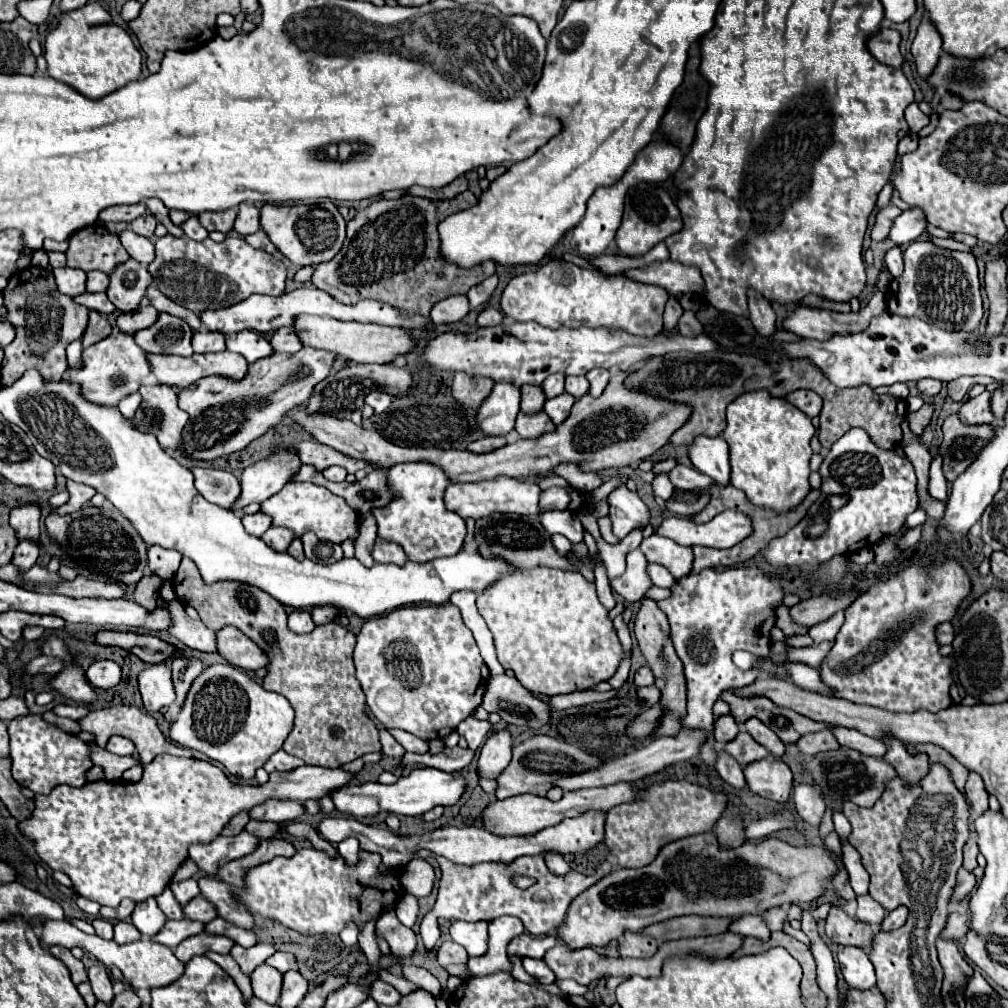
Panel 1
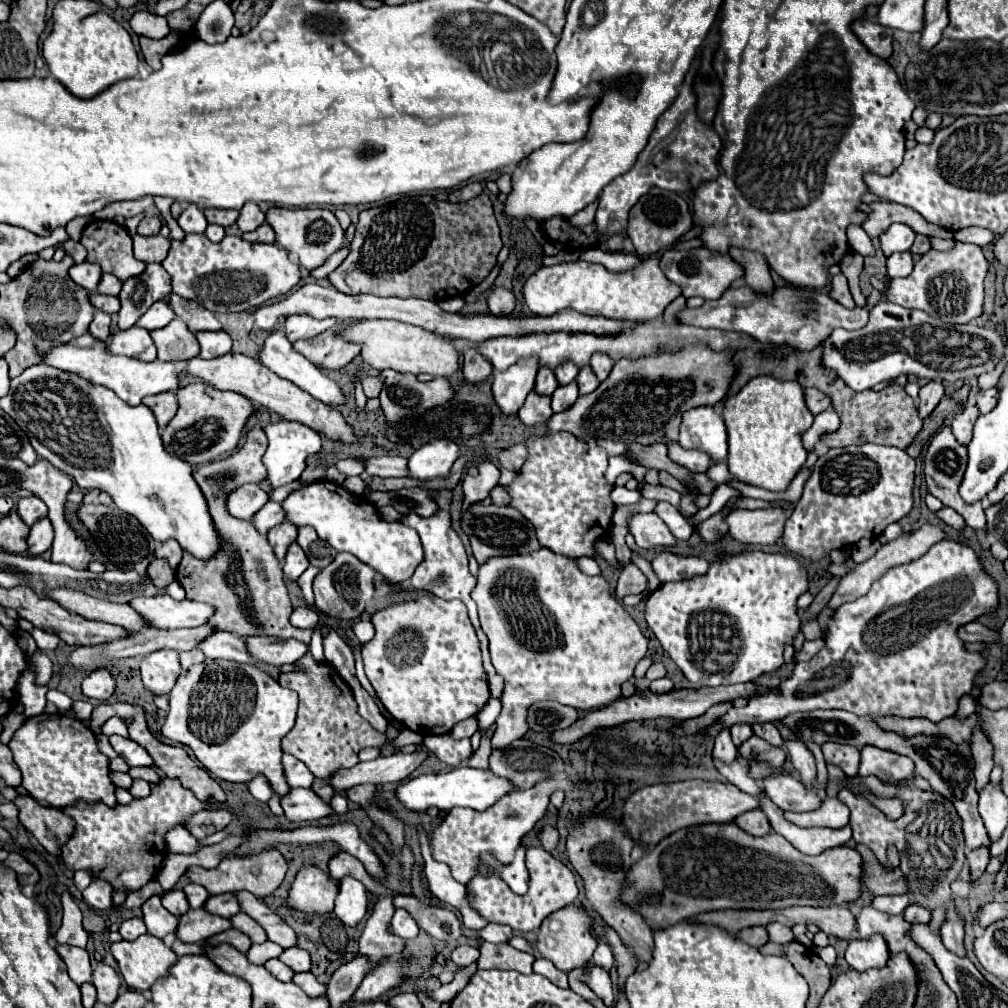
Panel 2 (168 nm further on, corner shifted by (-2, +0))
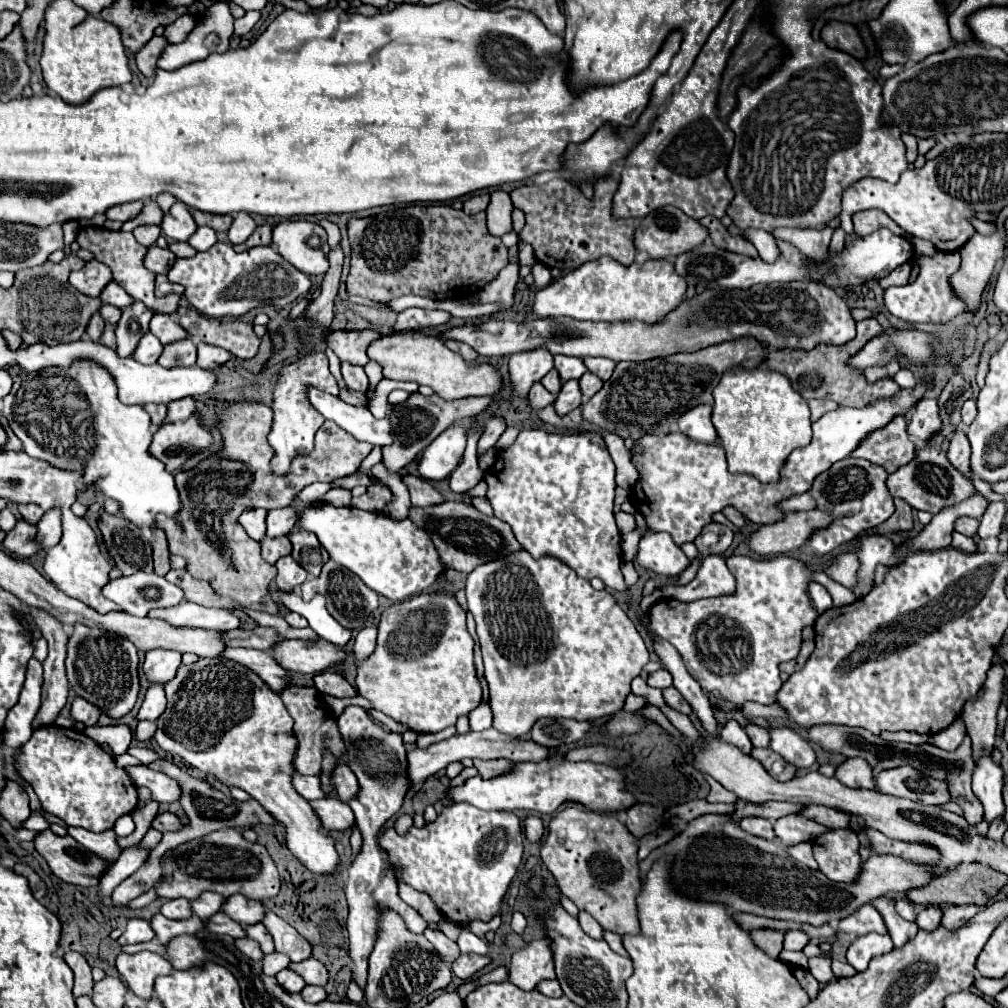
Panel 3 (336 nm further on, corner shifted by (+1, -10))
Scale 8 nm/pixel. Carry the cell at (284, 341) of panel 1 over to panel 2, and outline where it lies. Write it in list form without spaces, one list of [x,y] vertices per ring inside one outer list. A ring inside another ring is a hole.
[[[293,315],[293,317],[287,317],[287,337],[291,339],[291,343],[299,339],[309,339],[333,327],[335,323],[337,319],[313,319],[309,315]]]

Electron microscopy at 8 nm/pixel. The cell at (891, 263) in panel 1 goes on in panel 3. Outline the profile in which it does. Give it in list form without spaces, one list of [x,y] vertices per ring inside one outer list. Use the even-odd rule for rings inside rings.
[[[906,263],[906,265],[900,265],[898,269],[894,269],[888,277],[884,277],[884,279],[880,279],[880,287],[882,289],[888,289],[888,287],[892,287],[892,285],[906,285],[908,283],[908,277],[910,277],[910,263]]]

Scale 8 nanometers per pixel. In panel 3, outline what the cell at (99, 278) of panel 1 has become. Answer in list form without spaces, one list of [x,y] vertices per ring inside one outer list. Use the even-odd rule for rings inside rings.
[[[110,283],[110,285],[106,285],[106,289],[100,293],[100,301],[102,303],[110,303],[110,305],[114,305],[114,307],[126,307],[126,305],[130,305],[134,299],[118,285],[118,283]]]

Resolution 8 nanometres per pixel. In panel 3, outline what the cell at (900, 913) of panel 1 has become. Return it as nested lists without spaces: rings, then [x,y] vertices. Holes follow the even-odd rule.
[[[926,907],[926,909],[922,909],[922,911],[918,913],[918,917],[916,917],[916,925],[918,925],[920,929],[934,931],[934,929],[938,929],[940,919],[942,919],[942,911],[940,911],[940,907]]]

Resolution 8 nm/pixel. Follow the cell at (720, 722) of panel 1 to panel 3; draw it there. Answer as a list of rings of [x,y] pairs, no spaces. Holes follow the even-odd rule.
[[[728,721],[724,725],[724,729],[720,731],[720,737],[722,737],[722,741],[742,749],[742,753],[750,753],[750,749],[752,749],[752,743],[746,737],[746,731],[744,731],[744,727],[738,721]]]

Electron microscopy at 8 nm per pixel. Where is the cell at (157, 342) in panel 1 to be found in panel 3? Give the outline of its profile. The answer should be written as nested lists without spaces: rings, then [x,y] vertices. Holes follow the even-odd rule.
[[[190,337],[164,345],[158,363],[162,367],[192,367],[196,365],[196,345]]]

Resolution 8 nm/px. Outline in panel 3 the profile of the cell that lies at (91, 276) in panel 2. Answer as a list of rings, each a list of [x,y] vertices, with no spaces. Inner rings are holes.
[[[98,261],[86,263],[80,271],[70,275],[70,285],[88,297],[98,297],[100,291],[112,281],[112,271]]]

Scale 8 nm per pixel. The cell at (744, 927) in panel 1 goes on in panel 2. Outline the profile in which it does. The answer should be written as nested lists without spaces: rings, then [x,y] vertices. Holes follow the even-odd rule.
[[[771,923],[767,931],[769,931],[769,941],[775,941],[775,943],[791,943],[795,939],[791,927],[783,923]]]

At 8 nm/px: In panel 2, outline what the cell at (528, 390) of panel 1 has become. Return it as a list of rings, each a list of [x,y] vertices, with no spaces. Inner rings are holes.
[[[541,367],[537,373],[537,383],[535,383],[535,391],[541,395],[553,395],[553,391],[557,389],[557,379],[555,379],[555,371],[549,367]]]

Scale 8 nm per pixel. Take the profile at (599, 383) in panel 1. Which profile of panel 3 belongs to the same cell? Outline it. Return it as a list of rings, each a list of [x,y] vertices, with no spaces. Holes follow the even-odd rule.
[[[584,357],[584,365],[588,367],[590,373],[596,373],[602,381],[608,381],[608,377],[612,375],[616,363],[604,357]]]

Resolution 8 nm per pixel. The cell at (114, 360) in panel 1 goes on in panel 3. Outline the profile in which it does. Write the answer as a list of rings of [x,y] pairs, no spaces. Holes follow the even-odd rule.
[[[146,333],[138,343],[136,351],[132,353],[132,359],[136,359],[138,363],[156,363],[160,353],[162,353],[162,343],[152,333]]]

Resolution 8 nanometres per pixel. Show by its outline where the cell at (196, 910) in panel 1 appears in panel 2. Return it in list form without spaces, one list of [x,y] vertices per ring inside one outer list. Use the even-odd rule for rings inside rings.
[[[223,893],[223,895],[211,895],[205,903],[205,909],[207,911],[213,911],[215,915],[221,915],[221,917],[231,917],[231,915],[237,915],[241,911],[239,907],[239,901],[237,901],[237,895],[235,893]]]

